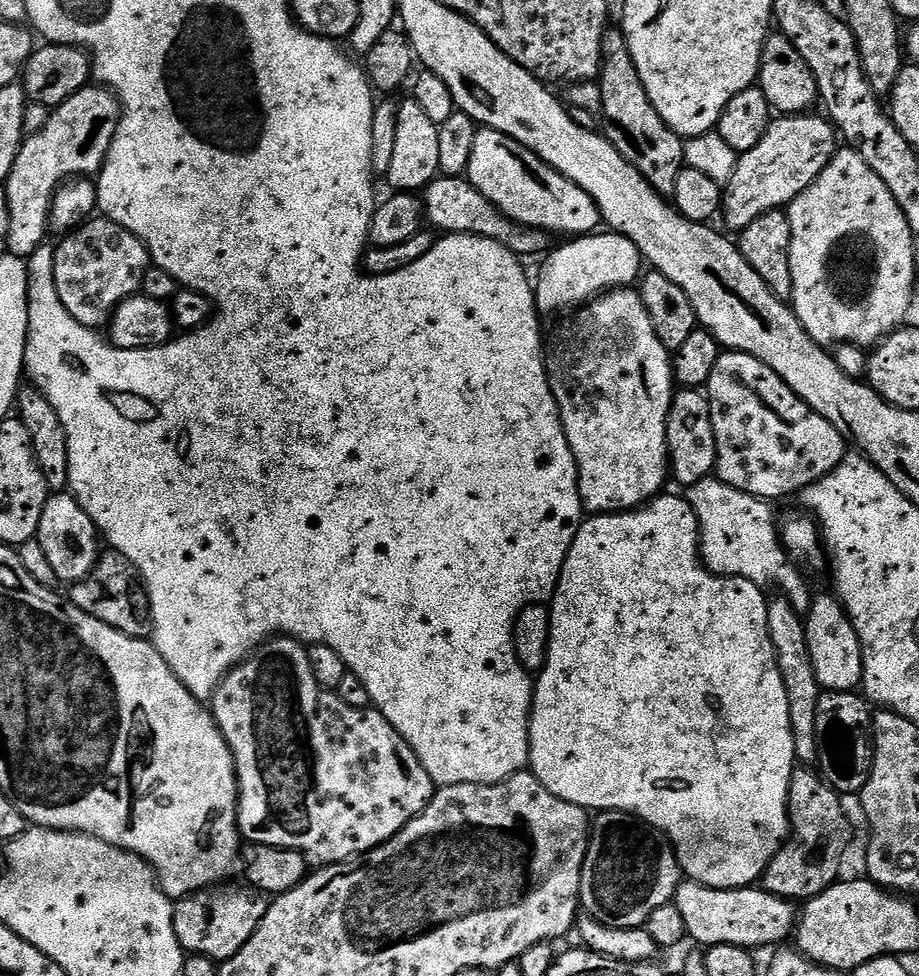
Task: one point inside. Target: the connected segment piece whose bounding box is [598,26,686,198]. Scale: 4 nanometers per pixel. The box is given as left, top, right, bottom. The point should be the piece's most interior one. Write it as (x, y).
(633, 127)

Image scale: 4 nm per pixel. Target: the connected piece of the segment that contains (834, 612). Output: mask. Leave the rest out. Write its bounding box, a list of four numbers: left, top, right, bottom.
[804,595,864,692]

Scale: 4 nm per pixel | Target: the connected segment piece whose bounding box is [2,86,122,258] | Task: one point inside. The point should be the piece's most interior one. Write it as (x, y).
(73, 143)

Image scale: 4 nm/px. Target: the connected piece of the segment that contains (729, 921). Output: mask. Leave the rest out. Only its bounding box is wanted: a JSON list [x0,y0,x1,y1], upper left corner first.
[675,879,798,950]

